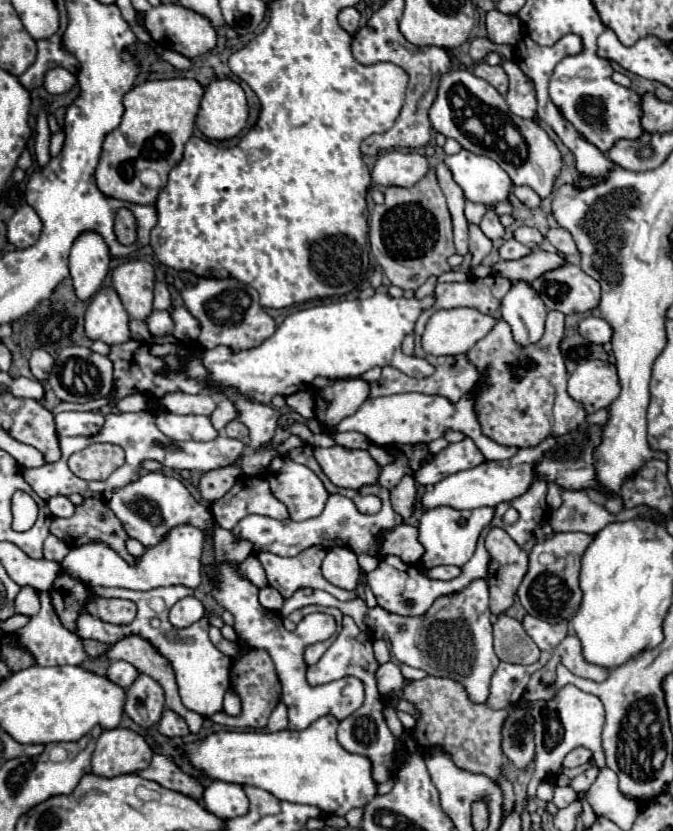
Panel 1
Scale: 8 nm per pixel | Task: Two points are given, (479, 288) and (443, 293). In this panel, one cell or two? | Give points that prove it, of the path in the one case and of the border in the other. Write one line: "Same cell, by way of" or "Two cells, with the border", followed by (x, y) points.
Same cell, by way of (461, 297)

